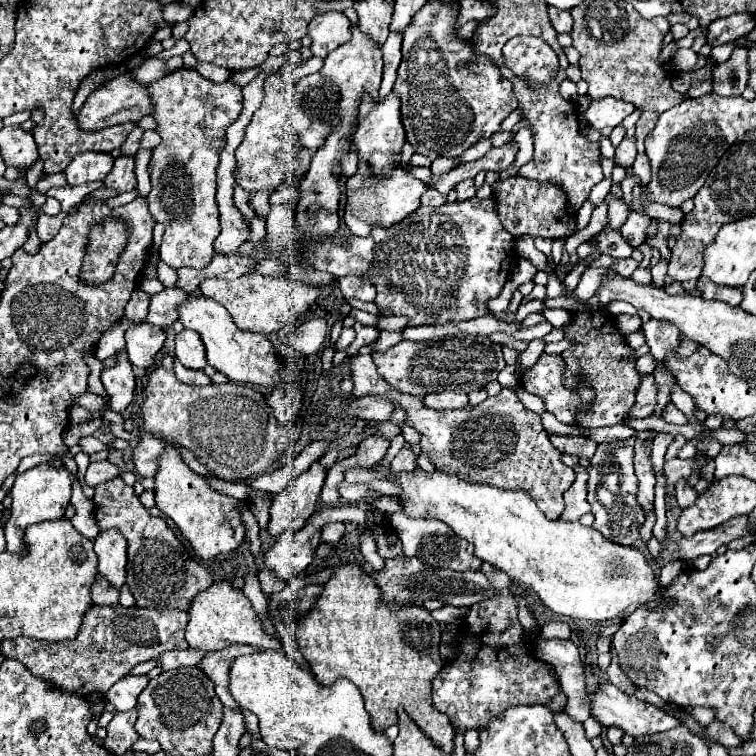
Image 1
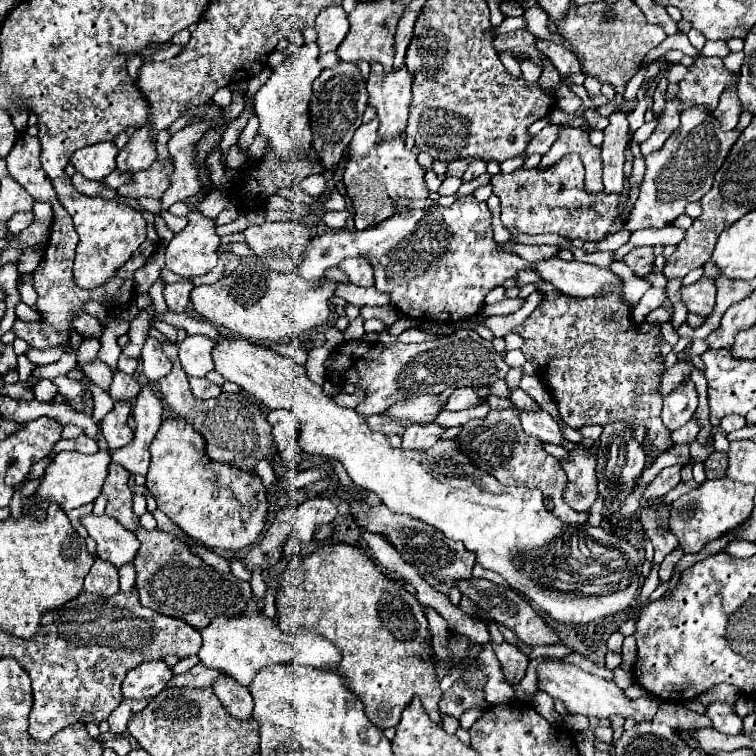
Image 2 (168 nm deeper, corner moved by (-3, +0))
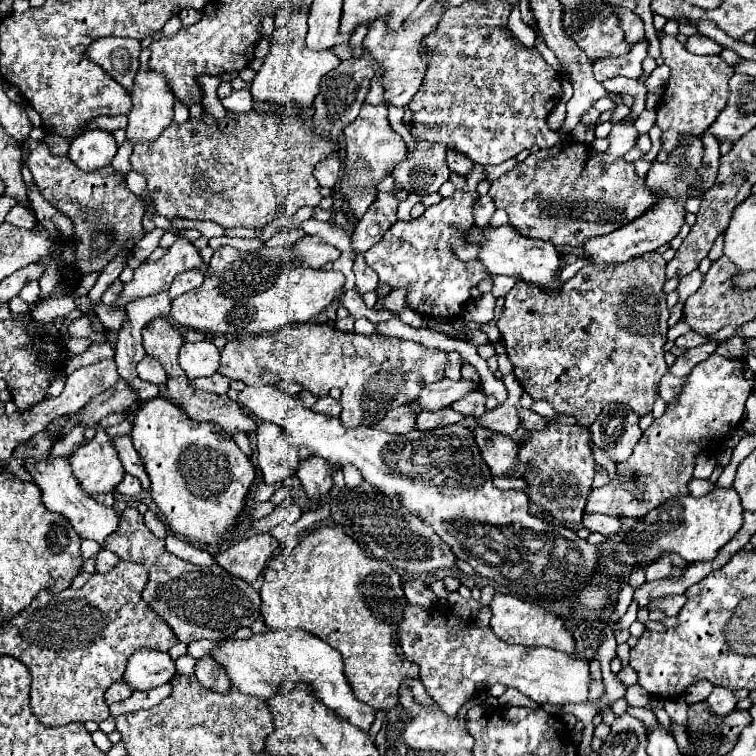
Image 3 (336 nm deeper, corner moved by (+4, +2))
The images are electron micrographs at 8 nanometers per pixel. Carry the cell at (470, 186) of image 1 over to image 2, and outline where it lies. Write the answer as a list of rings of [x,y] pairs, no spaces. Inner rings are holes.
[[[476,159],[476,161],[472,161],[472,163],[468,165],[466,173],[462,175],[462,181],[464,181],[464,183],[468,183],[468,181],[476,179],[476,177],[478,177],[478,175],[482,175],[482,173],[486,173],[486,163],[484,163],[484,161],[480,161],[480,159]]]

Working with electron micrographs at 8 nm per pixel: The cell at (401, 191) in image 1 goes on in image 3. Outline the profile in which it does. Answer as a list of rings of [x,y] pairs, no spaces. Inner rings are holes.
[[[363,105],[361,113],[353,123],[349,123],[343,129],[345,135],[345,167],[341,177],[341,193],[345,201],[349,203],[349,213],[355,219],[361,219],[367,207],[375,201],[377,195],[377,179],[383,179],[385,175],[391,175],[393,167],[405,159],[405,141],[391,129],[387,119],[387,107],[381,105]]]

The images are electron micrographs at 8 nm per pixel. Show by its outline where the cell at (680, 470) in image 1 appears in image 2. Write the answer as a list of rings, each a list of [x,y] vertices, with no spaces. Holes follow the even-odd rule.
[[[672,465],[672,467],[662,469],[656,475],[656,479],[646,487],[644,501],[656,501],[664,497],[670,489],[674,489],[680,483],[680,471],[682,471],[682,465]]]

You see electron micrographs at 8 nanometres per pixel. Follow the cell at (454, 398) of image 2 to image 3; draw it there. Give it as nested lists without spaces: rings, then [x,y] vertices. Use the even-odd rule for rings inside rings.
[[[473,391],[469,395],[465,395],[465,399],[459,399],[459,403],[453,403],[453,409],[459,411],[461,415],[483,415],[485,413],[485,395],[483,391]]]

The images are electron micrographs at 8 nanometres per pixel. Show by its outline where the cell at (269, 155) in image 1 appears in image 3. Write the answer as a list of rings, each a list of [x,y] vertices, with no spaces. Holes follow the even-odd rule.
[[[291,5],[289,23],[281,29],[275,29],[273,35],[269,37],[271,39],[269,53],[265,55],[263,65],[261,65],[259,73],[255,75],[253,85],[249,89],[253,99],[263,99],[263,101],[271,101],[271,103],[295,101],[301,107],[309,107],[319,91],[321,77],[327,75],[331,69],[335,69],[337,63],[341,63],[341,59],[331,49],[313,51],[305,45],[307,13],[309,13],[309,7]]]

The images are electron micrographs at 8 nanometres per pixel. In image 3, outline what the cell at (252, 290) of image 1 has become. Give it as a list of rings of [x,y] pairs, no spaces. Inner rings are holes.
[[[221,247],[215,251],[207,273],[209,275],[205,283],[197,291],[189,291],[173,301],[171,317],[183,327],[227,337],[247,337],[263,331],[275,331],[289,323],[307,323],[317,313],[325,311],[327,305],[335,301],[337,293],[345,285],[343,273],[333,269],[331,271],[311,269],[291,249],[279,249],[279,247],[263,247],[251,253],[243,253],[233,247]]]

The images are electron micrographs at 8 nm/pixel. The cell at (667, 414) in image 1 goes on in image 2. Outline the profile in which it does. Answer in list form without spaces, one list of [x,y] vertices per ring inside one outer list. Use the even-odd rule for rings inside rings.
[[[691,419],[688,423],[686,423],[679,430],[674,431],[671,434],[671,439],[674,444],[688,444],[694,440],[696,440],[696,436],[698,435],[700,428],[695,419]]]

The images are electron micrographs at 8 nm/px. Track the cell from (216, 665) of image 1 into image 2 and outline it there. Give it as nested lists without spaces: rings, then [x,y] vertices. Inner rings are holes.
[[[194,665],[190,671],[182,673],[182,675],[174,675],[174,679],[170,681],[170,685],[186,685],[186,687],[212,687],[216,679],[224,677],[222,671],[218,669],[208,669],[204,665]]]

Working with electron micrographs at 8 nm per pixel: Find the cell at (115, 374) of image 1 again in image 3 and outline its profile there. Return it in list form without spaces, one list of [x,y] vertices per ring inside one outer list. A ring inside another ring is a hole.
[[[125,435],[125,437],[119,437],[119,439],[111,439],[111,441],[113,441],[113,445],[119,449],[121,463],[123,463],[123,467],[125,467],[125,471],[127,471],[129,475],[137,477],[137,479],[141,481],[143,491],[147,491],[151,483],[149,483],[149,477],[147,477],[147,473],[145,473],[145,467],[143,467],[143,463],[141,463],[141,459],[139,459],[139,455],[137,455],[133,443],[131,443],[131,435]]]

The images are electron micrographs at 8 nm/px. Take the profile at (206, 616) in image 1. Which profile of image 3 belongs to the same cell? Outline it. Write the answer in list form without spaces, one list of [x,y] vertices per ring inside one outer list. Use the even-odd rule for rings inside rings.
[[[267,631],[253,635],[249,641],[239,639],[227,639],[219,641],[219,647],[211,653],[217,657],[217,663],[225,667],[231,685],[241,689],[247,695],[271,699],[277,695],[277,691],[285,685],[299,685],[309,683],[313,689],[311,693],[315,699],[323,701],[325,707],[329,707],[339,719],[349,721],[351,725],[359,727],[361,731],[369,733],[373,721],[375,721],[375,709],[367,703],[361,703],[351,693],[351,687],[343,675],[343,661],[341,655],[321,641],[319,637],[309,635],[307,631]]]

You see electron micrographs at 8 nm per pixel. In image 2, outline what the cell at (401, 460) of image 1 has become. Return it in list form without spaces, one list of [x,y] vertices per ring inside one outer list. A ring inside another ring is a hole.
[[[426,423],[426,425],[410,425],[404,431],[402,437],[402,447],[404,449],[416,449],[416,451],[426,451],[432,445],[436,445],[438,437],[442,435],[442,427],[436,423]]]

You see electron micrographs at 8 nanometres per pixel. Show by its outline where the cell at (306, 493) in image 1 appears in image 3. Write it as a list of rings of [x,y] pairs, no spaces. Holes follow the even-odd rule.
[[[257,535],[217,553],[215,561],[225,571],[251,585],[265,569],[265,563],[273,555],[275,547],[279,547],[279,543],[273,535]]]

